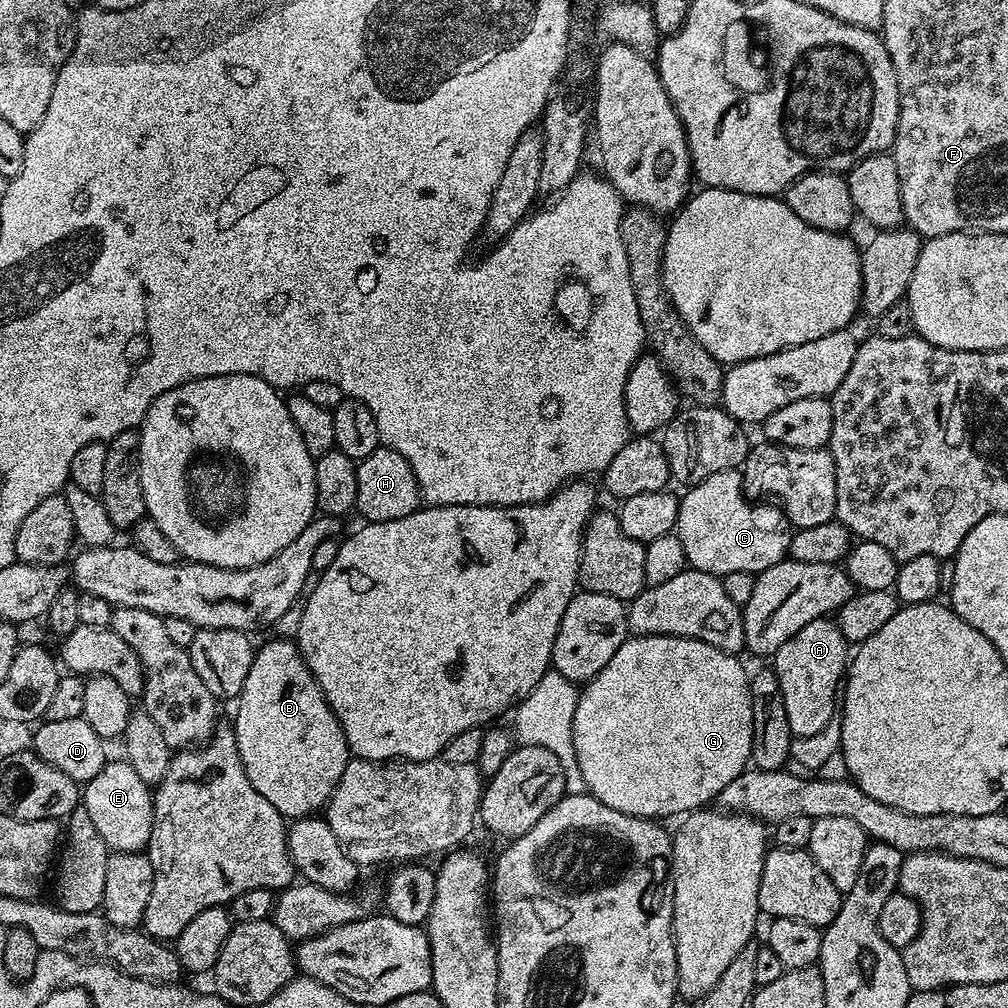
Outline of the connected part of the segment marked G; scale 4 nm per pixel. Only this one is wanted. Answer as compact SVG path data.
M634 636L618 646L618 654L602 666L602 670L593 680L580 688L578 710L574 710L574 754L578 758L578 770L582 770L584 787L598 802L631 816L683 817L685 814L703 809L715 801L716 796L734 778L738 778L749 767L752 758L752 711L750 710L749 669L740 665L739 655L723 652L701 640L678 638L677 636Z

